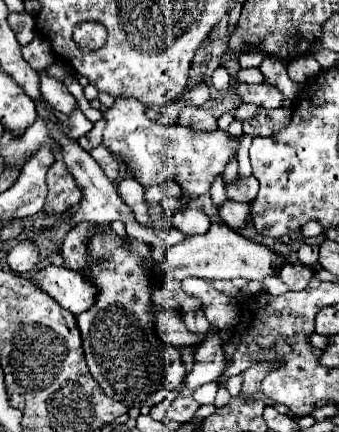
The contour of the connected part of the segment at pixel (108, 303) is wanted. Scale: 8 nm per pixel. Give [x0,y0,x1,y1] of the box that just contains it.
[77,223,185,407]

